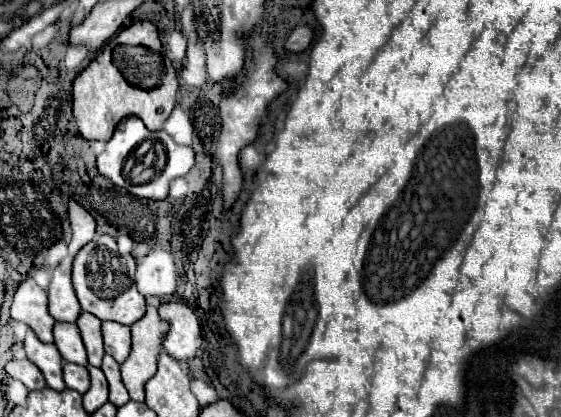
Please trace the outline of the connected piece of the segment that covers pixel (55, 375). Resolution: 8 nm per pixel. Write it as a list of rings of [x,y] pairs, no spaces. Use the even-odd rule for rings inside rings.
[[[28,330],[24,340],[24,350],[28,354],[28,360],[40,368],[40,372],[46,378],[46,384],[52,390],[64,390],[62,380],[62,356],[56,348],[56,344],[44,344],[36,338],[32,330]]]

